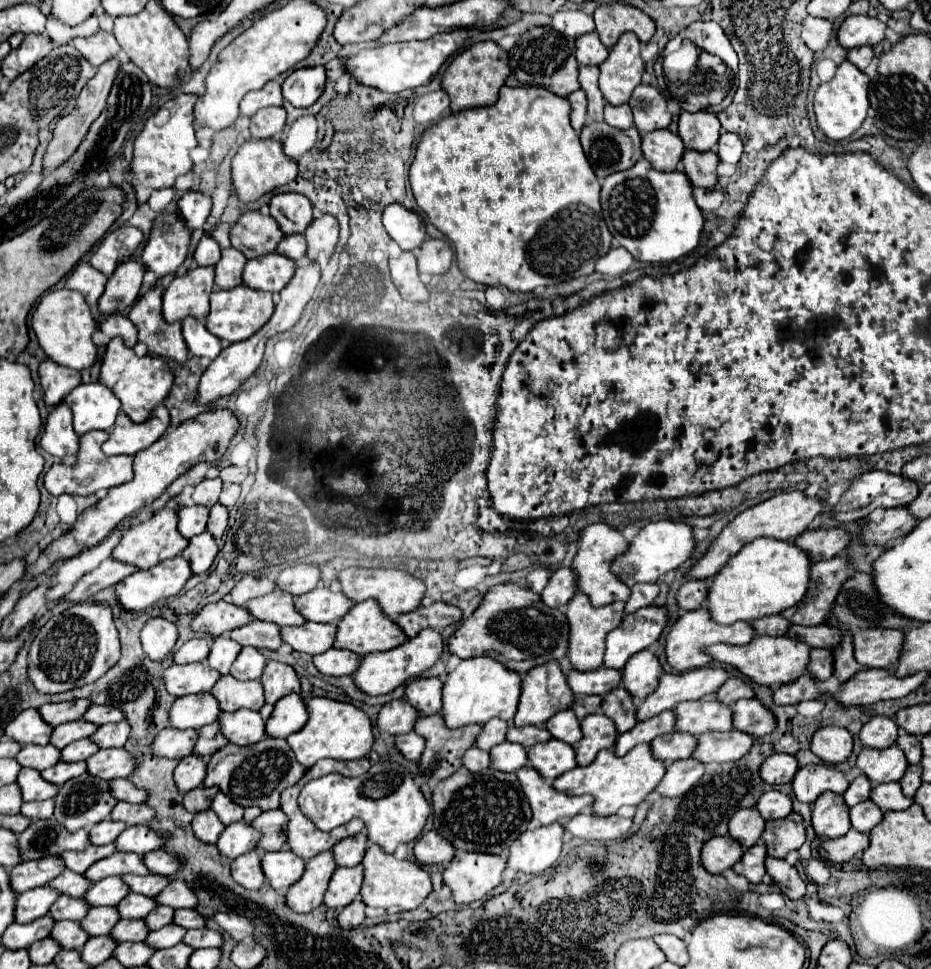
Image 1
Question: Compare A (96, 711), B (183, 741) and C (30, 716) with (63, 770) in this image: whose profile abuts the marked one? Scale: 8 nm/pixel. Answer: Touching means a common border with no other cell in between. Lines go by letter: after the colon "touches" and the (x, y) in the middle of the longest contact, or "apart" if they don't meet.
A: apart
B: apart
C: apart

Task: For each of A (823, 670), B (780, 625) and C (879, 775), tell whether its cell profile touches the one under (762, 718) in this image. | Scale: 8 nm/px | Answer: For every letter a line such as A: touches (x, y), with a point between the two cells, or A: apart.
A: apart
B: apart
C: apart

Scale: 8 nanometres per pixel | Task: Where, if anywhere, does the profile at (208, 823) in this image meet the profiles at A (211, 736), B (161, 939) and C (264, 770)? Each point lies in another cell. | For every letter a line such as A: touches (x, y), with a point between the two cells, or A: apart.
A: apart
B: apart
C: apart

